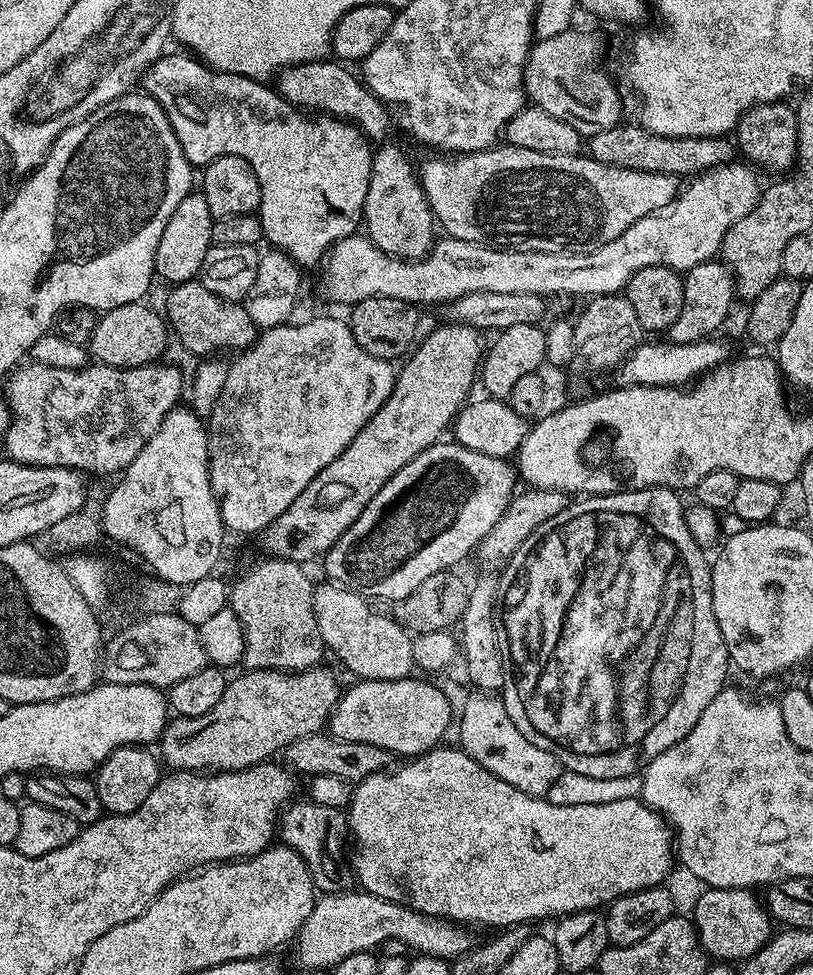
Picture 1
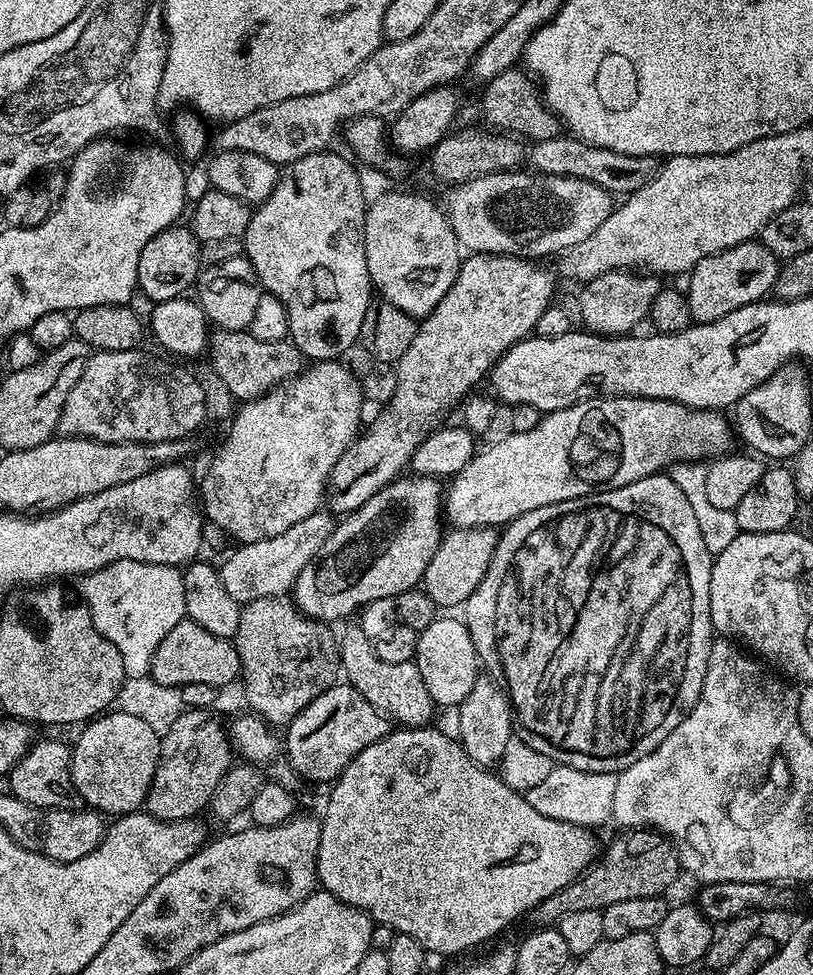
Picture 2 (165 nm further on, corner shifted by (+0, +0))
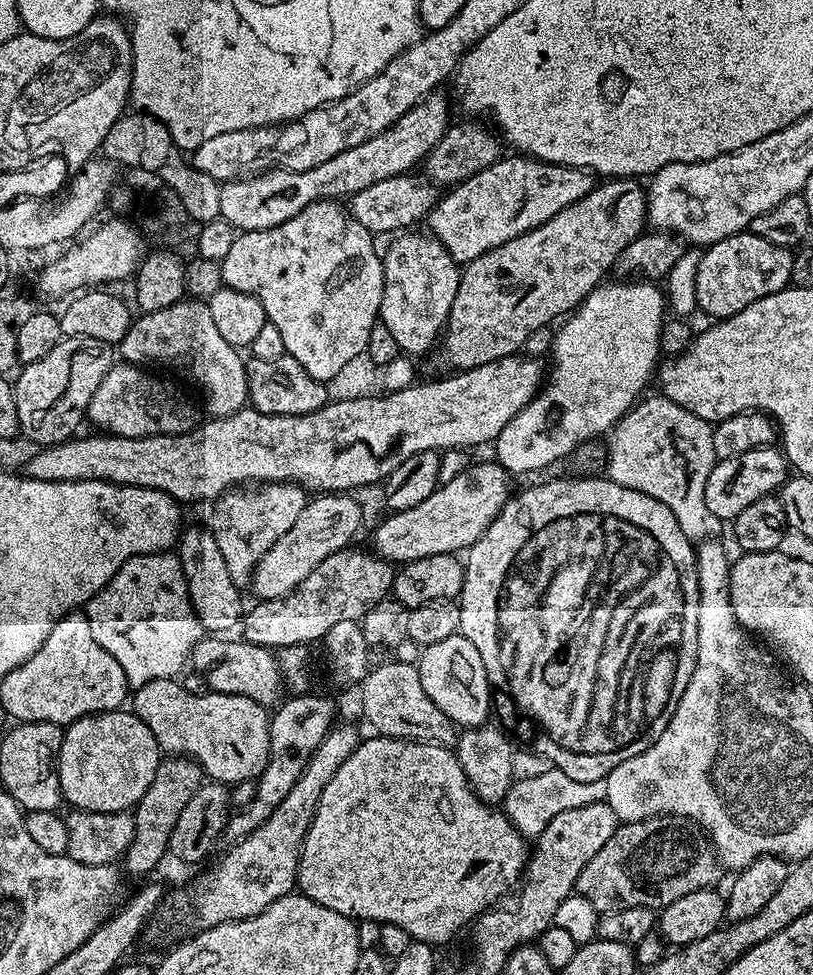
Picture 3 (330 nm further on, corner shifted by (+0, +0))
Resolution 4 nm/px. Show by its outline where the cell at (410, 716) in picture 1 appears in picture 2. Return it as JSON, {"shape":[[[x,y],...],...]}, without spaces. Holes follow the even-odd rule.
{"shape":[[[337,682],[332,688],[319,694],[300,714],[286,725],[282,748],[286,762],[297,772],[304,782],[317,780],[327,785],[346,770],[346,766],[366,746],[378,742],[388,735],[390,721],[383,712],[378,712],[357,688],[348,682]],[[288,752],[288,756],[287,756]],[[328,780],[328,781],[327,781]]]}

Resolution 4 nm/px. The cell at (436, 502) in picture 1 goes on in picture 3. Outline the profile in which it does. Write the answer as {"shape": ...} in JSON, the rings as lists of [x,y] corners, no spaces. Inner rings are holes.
{"shape":[[[351,547],[344,548],[341,552],[330,554],[318,567],[301,582],[289,596],[282,600],[261,600],[253,603],[247,609],[242,620],[243,639],[250,644],[257,644],[263,648],[279,650],[289,648],[295,644],[311,645],[311,640],[323,641],[327,632],[338,622],[346,619],[359,621],[380,600],[385,599],[392,590],[392,577],[394,568],[389,561],[377,556],[375,551],[352,552]]]}

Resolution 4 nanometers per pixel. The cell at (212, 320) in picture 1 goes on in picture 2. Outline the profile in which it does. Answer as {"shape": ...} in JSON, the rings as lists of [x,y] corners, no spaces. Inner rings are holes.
{"shape":[[[216,330],[210,336],[210,356],[212,352],[212,368],[216,371],[216,376],[228,387],[228,392],[232,396],[237,396],[237,401],[258,400],[267,394],[271,388],[277,388],[286,380],[292,380],[299,372],[303,372],[306,367],[305,357],[301,356],[296,345],[288,340],[278,342],[262,342],[254,338],[250,330],[242,332],[225,332]]]}

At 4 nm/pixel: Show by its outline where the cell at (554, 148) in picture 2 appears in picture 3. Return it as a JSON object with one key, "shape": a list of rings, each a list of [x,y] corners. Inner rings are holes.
{"shape":[[[523,154],[511,155],[495,160],[486,170],[445,191],[448,193],[437,199],[426,217],[427,231],[461,266],[542,226],[554,214],[566,210],[566,206],[586,198],[598,183],[586,168],[551,164]]]}

